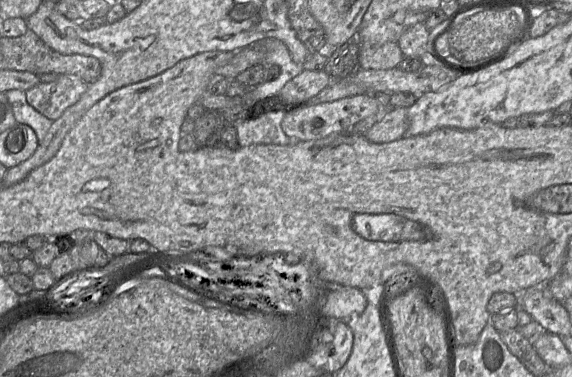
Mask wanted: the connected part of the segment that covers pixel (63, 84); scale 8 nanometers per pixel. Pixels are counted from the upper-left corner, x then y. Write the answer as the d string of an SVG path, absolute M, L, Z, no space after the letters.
M59 75L54 81L40 82L25 94L29 105L54 121L79 100L88 85L75 76Z

